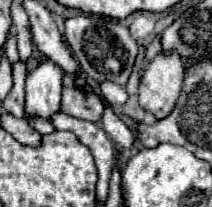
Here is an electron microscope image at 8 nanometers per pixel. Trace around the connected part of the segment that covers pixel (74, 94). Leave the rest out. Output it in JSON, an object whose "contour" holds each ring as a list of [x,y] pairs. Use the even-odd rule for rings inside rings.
{"contour":[[[64,87],[64,91],[62,91],[62,111],[70,113],[72,117],[78,117],[78,119],[100,123],[102,113],[104,113],[104,103],[102,103],[100,95],[96,95],[96,93],[84,97],[78,89]]]}

